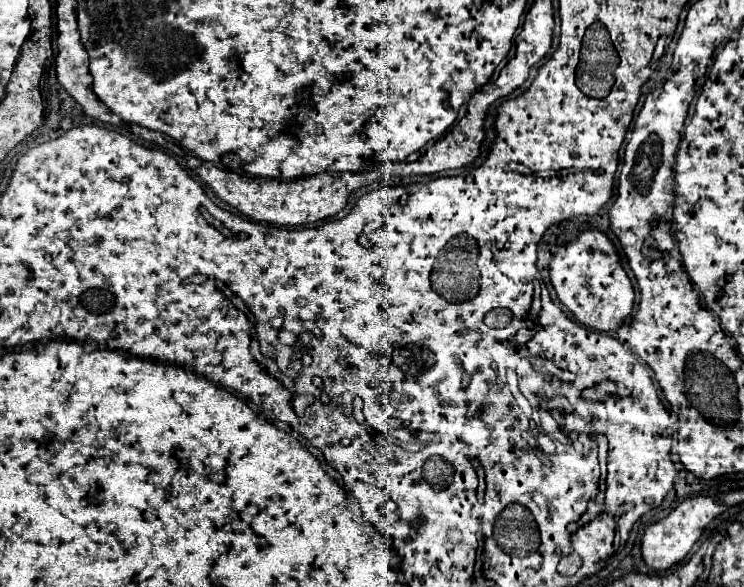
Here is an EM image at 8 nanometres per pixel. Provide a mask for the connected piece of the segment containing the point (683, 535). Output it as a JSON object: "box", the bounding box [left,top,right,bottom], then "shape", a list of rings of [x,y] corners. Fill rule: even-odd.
{"box":[642,495,728,571],"shape":[[[697,495],[690,497],[690,499],[684,499],[666,519],[652,523],[644,531],[644,537],[642,537],[642,559],[644,559],[644,563],[656,571],[666,571],[672,565],[680,563],[690,553],[690,549],[696,543],[696,539],[700,537],[702,529],[727,509],[728,506],[725,503],[717,501],[709,495]]]}

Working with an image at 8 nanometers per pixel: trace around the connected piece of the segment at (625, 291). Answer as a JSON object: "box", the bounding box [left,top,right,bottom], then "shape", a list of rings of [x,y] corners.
{"box":[550,229,634,331],"shape":[[[590,229],[590,235],[580,233],[580,237],[572,243],[566,243],[552,259],[550,263],[550,280],[554,285],[555,292],[560,302],[572,311],[572,315],[576,317],[576,321],[580,321],[586,327],[592,327],[596,331],[618,331],[624,321],[630,317],[632,309],[634,309],[634,289],[632,289],[632,281],[628,277],[628,273],[624,271],[622,263],[620,263],[620,255],[614,247],[614,243],[610,241],[610,237],[606,233],[602,233],[600,229]]]}

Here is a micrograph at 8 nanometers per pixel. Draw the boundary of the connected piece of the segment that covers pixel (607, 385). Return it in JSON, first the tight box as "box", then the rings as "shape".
{"box":[582,380,616,401],"shape":[[[603,380],[595,387],[585,390],[582,395],[584,398],[593,401],[593,395],[612,395],[616,394],[616,385],[609,380]]]}

